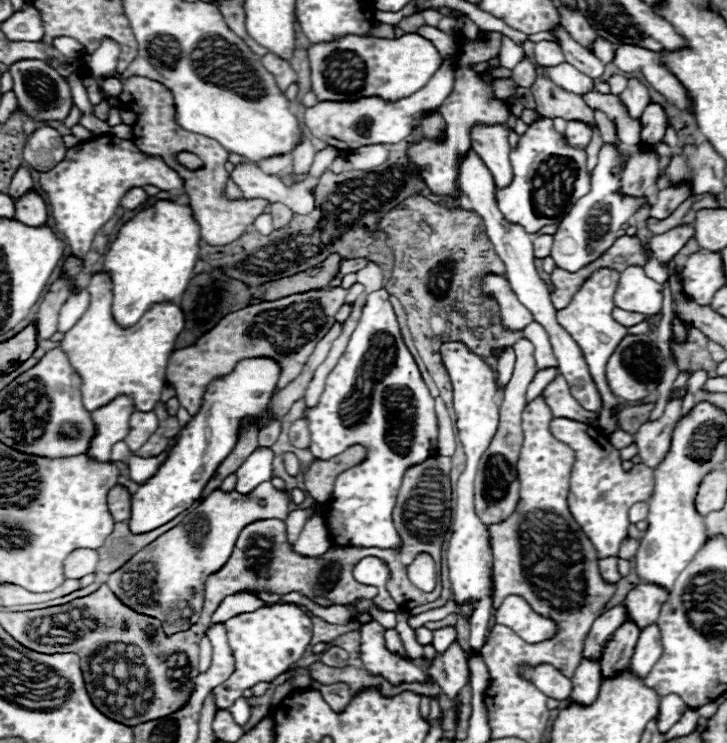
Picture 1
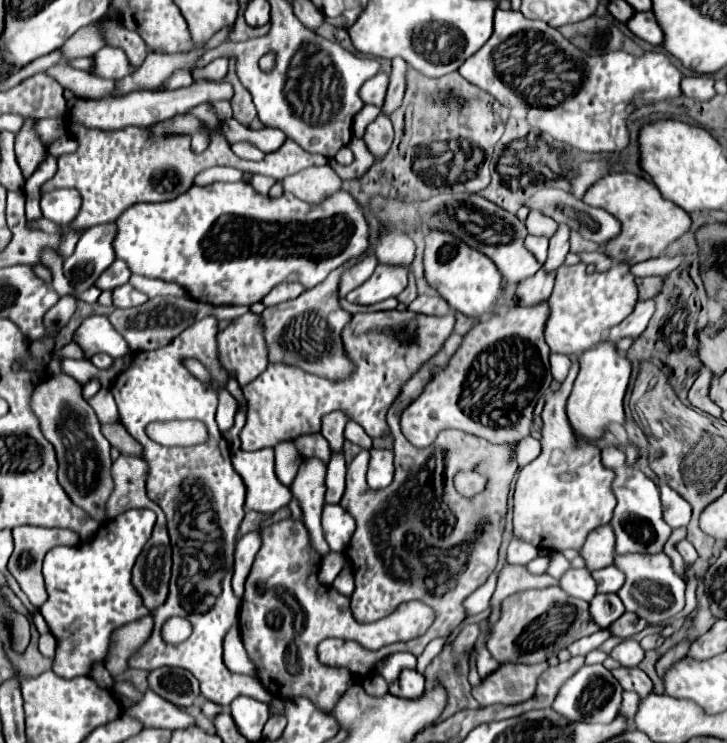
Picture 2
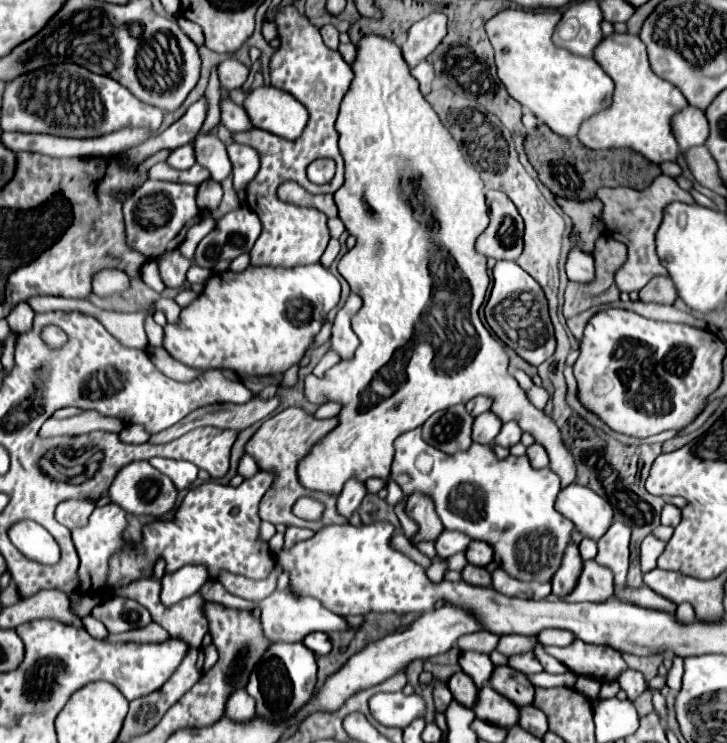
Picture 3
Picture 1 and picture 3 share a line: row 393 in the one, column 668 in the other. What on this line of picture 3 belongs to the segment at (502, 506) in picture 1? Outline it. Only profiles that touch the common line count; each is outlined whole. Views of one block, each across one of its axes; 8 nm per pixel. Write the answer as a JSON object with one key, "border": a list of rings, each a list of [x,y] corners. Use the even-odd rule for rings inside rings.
{"border":[[[666,504],[662,510],[662,524],[664,526],[678,526],[680,524],[680,510],[672,504]]]}

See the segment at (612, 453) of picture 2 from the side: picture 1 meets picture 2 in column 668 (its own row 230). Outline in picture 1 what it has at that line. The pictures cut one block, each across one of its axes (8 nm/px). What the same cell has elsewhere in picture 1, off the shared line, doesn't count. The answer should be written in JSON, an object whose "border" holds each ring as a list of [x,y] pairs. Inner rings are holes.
{"border":[[[540,116],[520,136],[510,152],[514,178],[506,188],[496,192],[498,206],[508,222],[518,222],[528,234],[542,226],[560,222],[572,204],[590,190],[590,174],[586,170],[586,150],[574,150],[566,138],[552,128],[552,120]]]}

